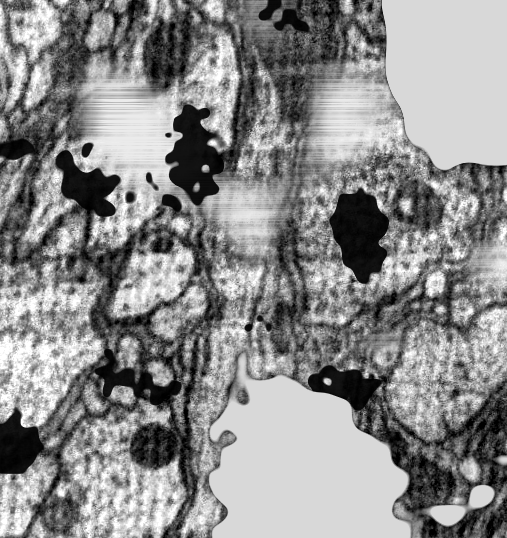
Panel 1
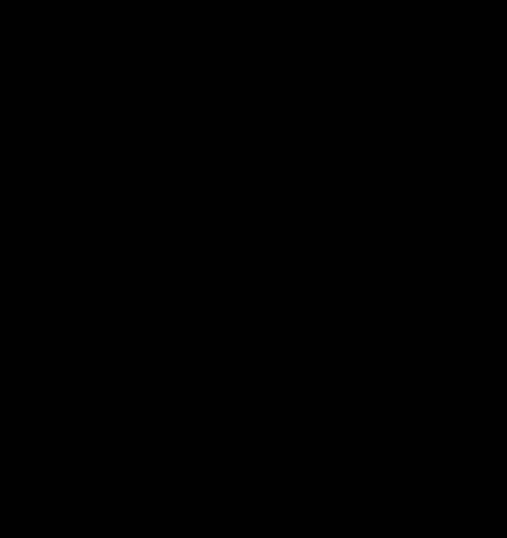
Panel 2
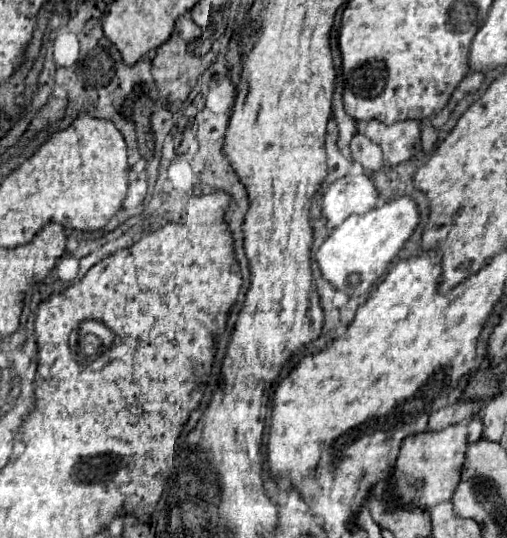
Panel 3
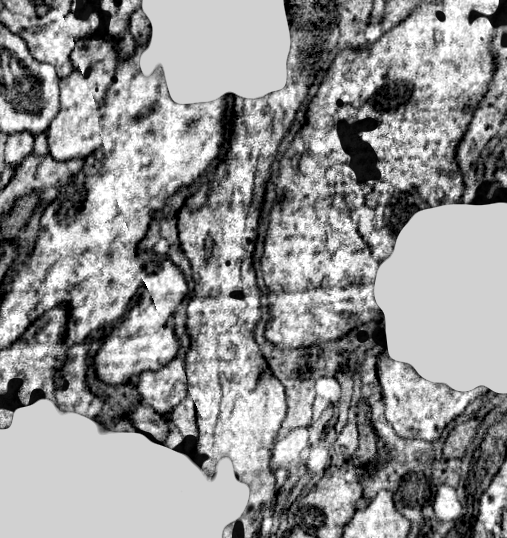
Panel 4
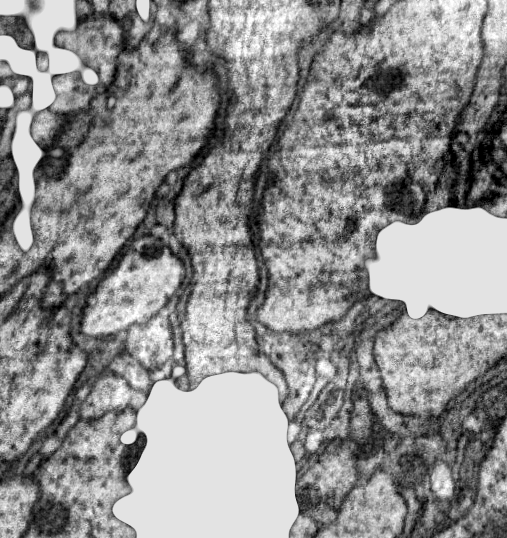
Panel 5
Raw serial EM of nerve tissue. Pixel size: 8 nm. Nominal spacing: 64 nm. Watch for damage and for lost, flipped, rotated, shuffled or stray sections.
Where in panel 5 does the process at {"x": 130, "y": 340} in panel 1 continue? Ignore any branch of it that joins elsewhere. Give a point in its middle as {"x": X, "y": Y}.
{"x": 111, "y": 394}

